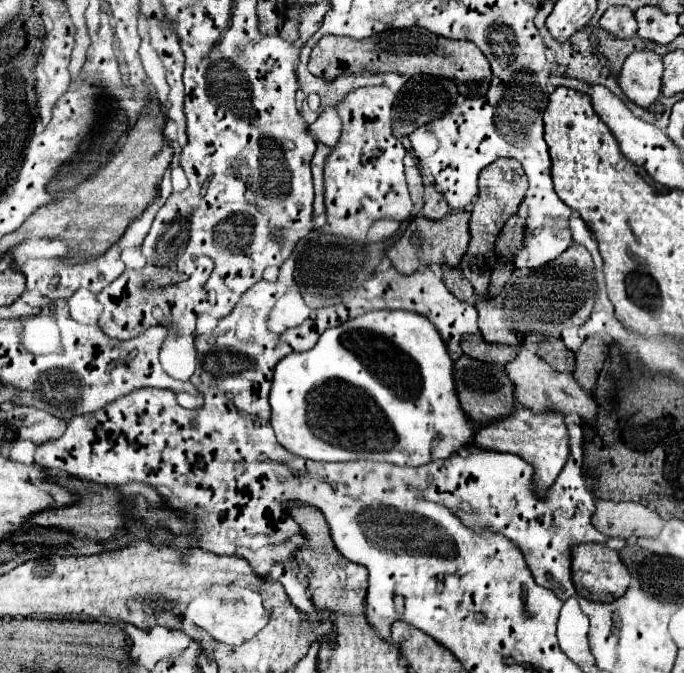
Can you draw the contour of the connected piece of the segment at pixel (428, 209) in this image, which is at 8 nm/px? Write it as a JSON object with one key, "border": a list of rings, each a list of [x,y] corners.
{"border":[[[426,185],[422,215],[428,219],[442,219],[444,215],[448,215],[448,211],[450,211],[450,207],[444,201],[444,195],[436,189],[436,185]]]}

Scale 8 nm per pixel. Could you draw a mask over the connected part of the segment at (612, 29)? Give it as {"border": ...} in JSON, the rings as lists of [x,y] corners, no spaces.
{"border":[[[624,5],[608,7],[600,17],[600,27],[614,37],[632,37],[636,35],[636,17],[632,9],[624,9]]]}

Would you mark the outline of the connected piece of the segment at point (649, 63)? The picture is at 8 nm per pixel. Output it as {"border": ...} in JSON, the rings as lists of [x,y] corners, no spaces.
{"border":[[[636,51],[624,61],[618,83],[630,101],[648,107],[662,93],[662,73],[664,65],[658,53]]]}

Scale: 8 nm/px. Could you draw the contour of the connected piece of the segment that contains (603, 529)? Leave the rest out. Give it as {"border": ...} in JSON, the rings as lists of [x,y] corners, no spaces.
{"border":[[[596,501],[592,525],[606,537],[656,537],[662,529],[662,519],[656,511],[640,503]]]}

